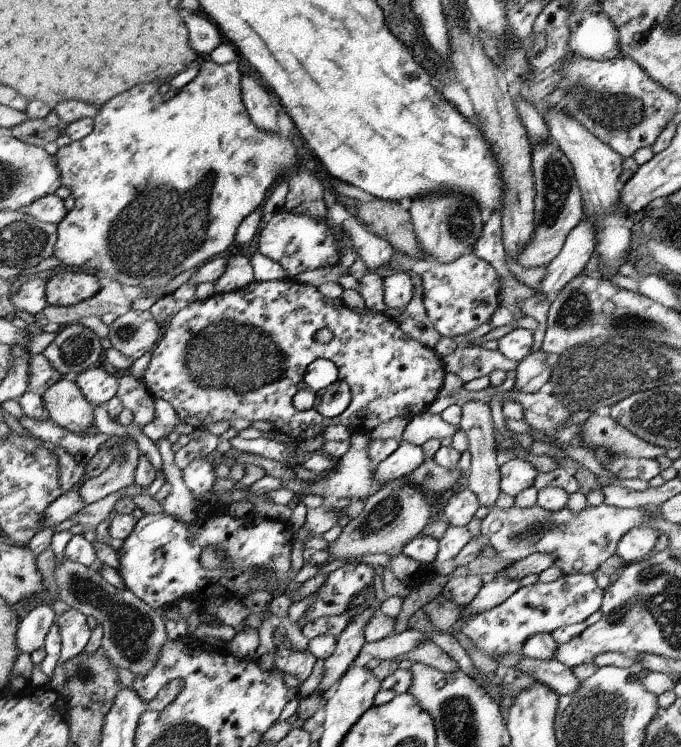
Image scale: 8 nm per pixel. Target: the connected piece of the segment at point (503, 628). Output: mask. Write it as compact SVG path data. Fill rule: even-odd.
M595 574L563 575L554 582L536 582L530 586L519 588L506 602L500 606L482 610L480 614L472 614L468 618L468 606L458 606L460 616L454 626L458 632L469 638L478 650L488 654L493 660L505 654L516 654L524 648L524 644L532 634L546 632L548 634L560 627L582 623L600 609L604 591L598 587Z

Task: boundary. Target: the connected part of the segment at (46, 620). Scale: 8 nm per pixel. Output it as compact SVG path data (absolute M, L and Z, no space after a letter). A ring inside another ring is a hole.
M37 605L30 613L22 617L16 646L19 653L32 654L34 650L43 648L44 640L53 625L54 610L50 605Z

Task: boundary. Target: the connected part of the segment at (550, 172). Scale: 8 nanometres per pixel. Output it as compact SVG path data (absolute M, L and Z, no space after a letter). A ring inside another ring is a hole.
M552 138L533 145L531 168L536 190L534 202L536 230L530 244L518 254L516 262L526 268L536 268L536 266L544 268L556 259L568 234L581 222L580 218L584 214L583 202L573 167L566 159L566 154L558 148L558 144Z

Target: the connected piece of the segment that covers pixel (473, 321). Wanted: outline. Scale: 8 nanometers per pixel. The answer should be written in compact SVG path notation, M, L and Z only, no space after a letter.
M474 253L466 254L451 263L424 260L414 263L424 286L426 314L440 335L466 336L482 324L489 324L491 316L501 305L501 284L494 268Z

